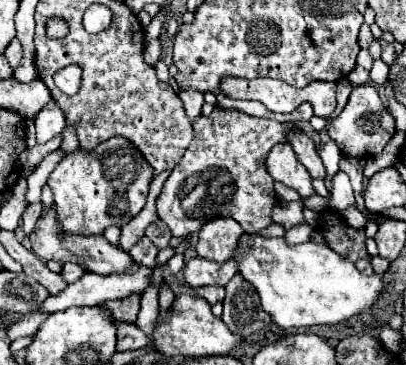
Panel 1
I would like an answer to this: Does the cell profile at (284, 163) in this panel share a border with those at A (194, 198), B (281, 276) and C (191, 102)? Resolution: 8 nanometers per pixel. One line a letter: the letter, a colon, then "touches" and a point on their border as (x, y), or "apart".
A: touches (266, 158)
B: apart
C: apart

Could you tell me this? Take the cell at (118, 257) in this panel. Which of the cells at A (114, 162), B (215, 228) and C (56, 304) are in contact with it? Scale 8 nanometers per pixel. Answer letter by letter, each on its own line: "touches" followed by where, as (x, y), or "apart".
A: touches (69, 233)
B: apart
C: touches (109, 274)

